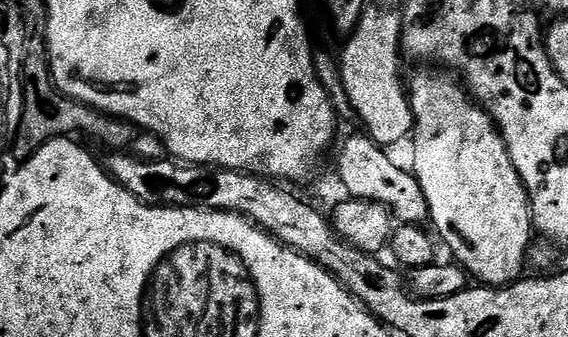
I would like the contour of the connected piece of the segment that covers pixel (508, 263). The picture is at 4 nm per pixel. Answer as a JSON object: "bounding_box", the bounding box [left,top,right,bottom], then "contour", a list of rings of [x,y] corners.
{"bounding_box":[406,68,534,287],"contour":[[[436,68],[417,70],[420,71],[413,76],[412,83],[409,81],[406,86],[408,100],[412,104],[410,169],[422,188],[422,196],[426,196],[428,218],[436,225],[449,252],[456,257],[453,259],[477,283],[494,287],[511,286],[525,273],[524,258],[526,262],[534,242],[532,207],[526,188],[510,160],[510,152],[502,140],[500,129],[483,106],[457,79],[457,83],[452,79],[455,77],[451,73]]]}

